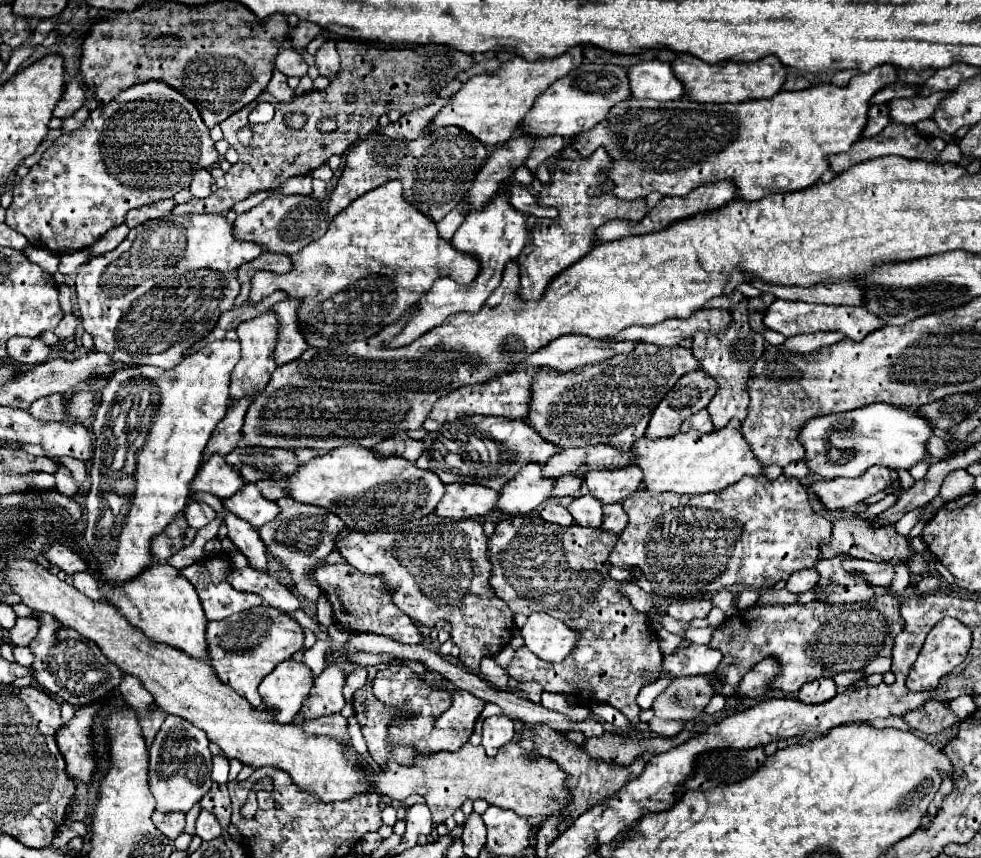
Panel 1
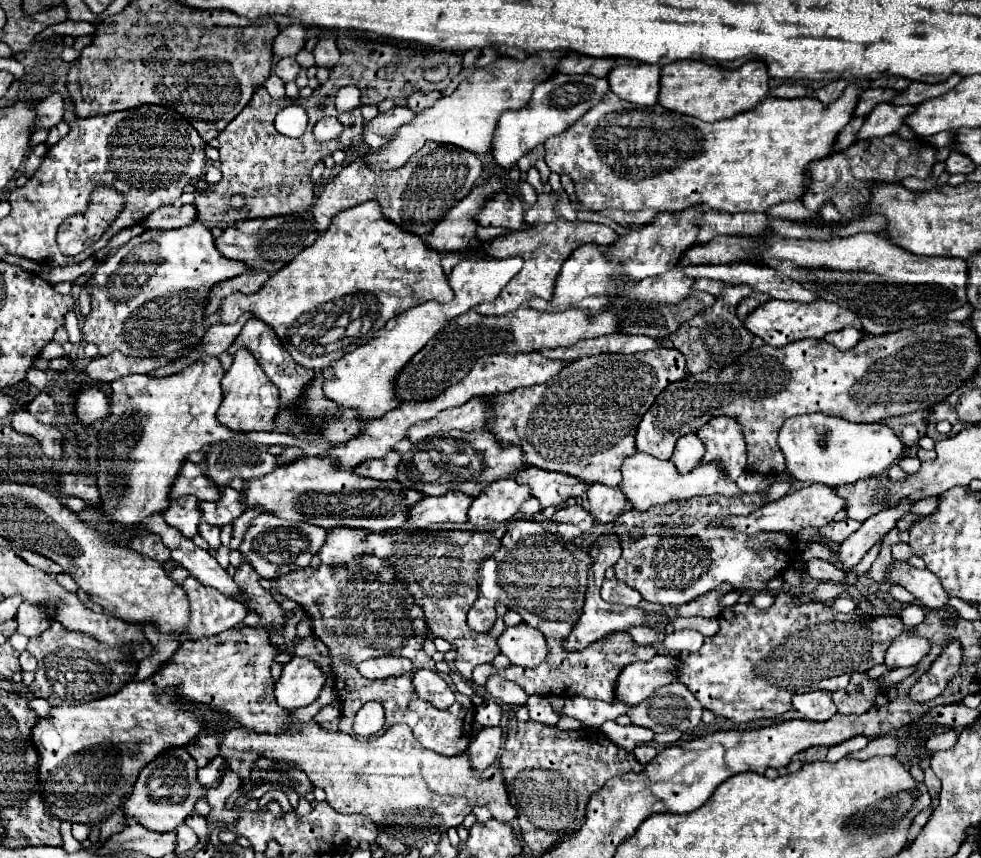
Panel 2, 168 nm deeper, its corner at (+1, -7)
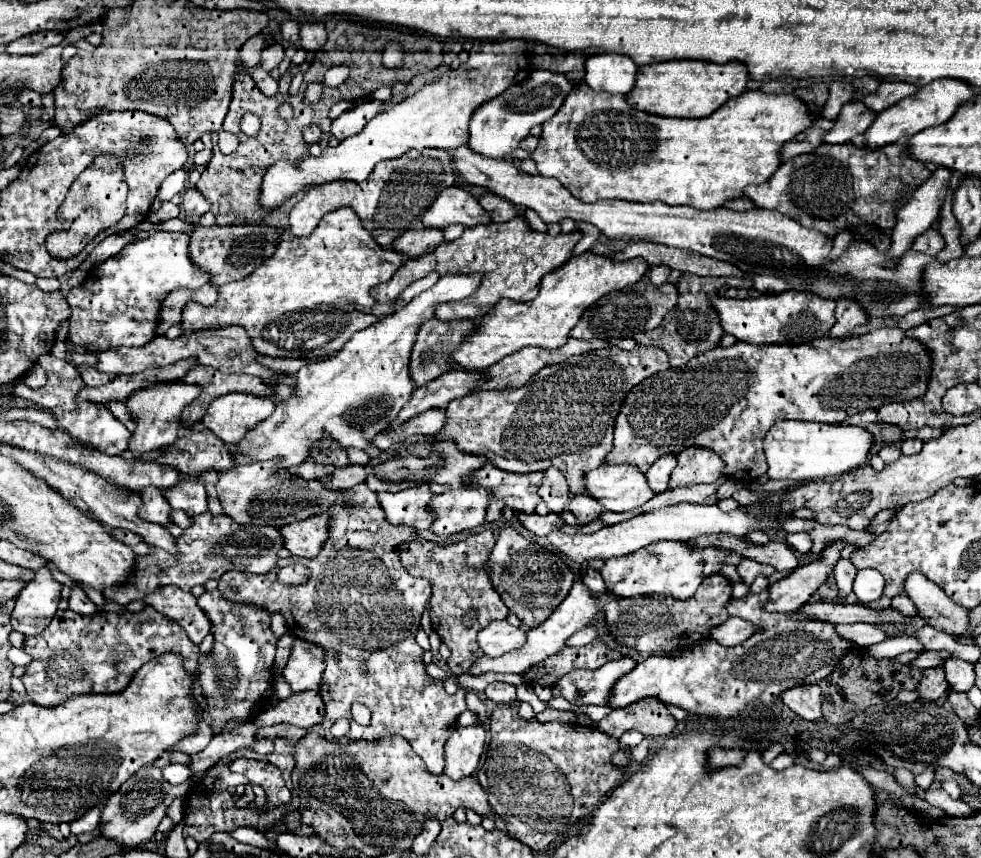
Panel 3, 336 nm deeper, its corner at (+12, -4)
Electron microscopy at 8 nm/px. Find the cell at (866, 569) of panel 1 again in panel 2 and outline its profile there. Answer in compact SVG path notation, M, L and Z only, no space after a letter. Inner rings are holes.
M810 560L804 564L804 572L816 580L828 580L828 582L836 582L842 584L846 580L848 572L842 572L840 568L836 568L836 564L826 562L826 560Z

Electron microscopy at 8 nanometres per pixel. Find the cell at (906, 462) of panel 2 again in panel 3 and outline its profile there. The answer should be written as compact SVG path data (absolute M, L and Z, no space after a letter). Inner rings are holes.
M883 445L879 449L879 457L885 461L885 463L893 463L899 459L899 445Z

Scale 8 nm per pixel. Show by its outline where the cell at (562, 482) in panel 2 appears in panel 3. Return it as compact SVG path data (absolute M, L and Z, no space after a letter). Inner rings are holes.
M487 463L477 471L477 481L473 483L481 487L491 487L495 497L503 499L507 507L523 513L533 513L537 503L541 501L537 493L541 481L543 481L543 471L509 473Z

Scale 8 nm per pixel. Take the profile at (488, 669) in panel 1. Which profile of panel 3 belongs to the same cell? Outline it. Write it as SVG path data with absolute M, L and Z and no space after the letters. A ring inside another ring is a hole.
M491 683L483 693L489 701L499 705L509 705L515 701L515 687L509 683Z

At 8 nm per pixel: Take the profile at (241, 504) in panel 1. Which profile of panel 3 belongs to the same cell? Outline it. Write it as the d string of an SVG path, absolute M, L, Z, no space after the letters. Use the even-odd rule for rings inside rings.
M181 481L177 489L165 489L165 497L169 497L169 505L173 509L183 509L189 517L201 515L207 511L207 491L203 481Z

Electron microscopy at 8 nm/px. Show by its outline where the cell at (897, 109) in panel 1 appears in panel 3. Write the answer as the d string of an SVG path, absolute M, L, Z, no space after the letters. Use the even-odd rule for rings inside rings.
M853 101L847 103L841 113L839 119L835 121L835 127L823 137L825 143L847 143L851 141L855 135L865 133L871 123L875 121L875 111L869 111L861 101Z

